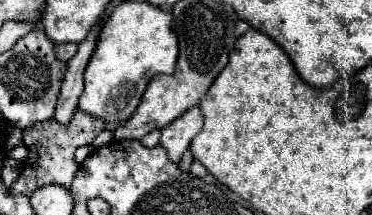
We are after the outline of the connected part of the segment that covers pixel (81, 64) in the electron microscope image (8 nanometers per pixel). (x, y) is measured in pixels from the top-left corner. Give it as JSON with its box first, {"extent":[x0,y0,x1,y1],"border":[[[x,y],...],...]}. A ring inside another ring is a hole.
{"extent":[53,24,101,124],"border":[[[97,24],[97,28],[93,28],[87,38],[79,44],[77,54],[67,62],[67,72],[65,72],[65,80],[59,92],[59,100],[57,100],[57,108],[55,108],[55,116],[53,120],[57,120],[59,124],[69,124],[75,110],[77,110],[77,100],[81,96],[81,78],[85,72],[85,66],[89,62],[89,54],[93,54],[93,46],[97,40],[97,30],[101,28],[101,24]]]}

